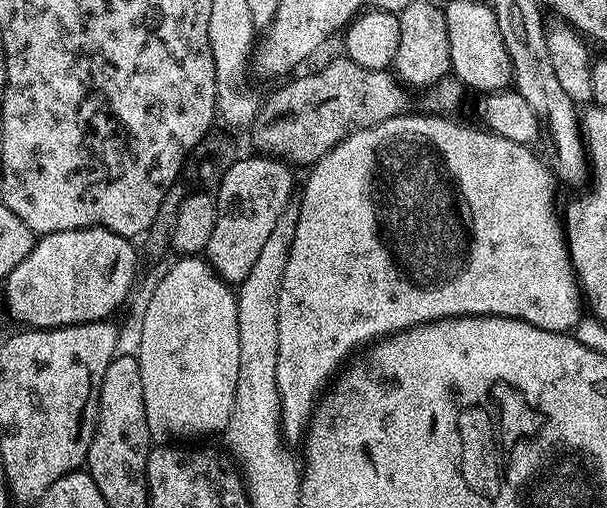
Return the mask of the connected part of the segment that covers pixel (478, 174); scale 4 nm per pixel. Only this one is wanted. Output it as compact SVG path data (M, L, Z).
M447 115L407 116L390 117L388 121L351 133L344 141L332 147L320 161L310 166L308 173L311 174L304 185L302 182L303 198L297 206L299 218L295 238L289 251L289 263L285 263L285 275L281 279L281 295L277 299L277 387L284 430L292 429L295 433L303 433L308 428L321 394L340 372L344 364L342 361L366 341L375 343L401 333L404 329L417 328L419 325L428 325L431 321L444 321L451 317L512 317L545 331L566 333L574 330L584 312L579 282L575 269L571 266L571 252L567 250L565 229L560 216L558 219L555 215L555 199L551 191L553 174L544 158L542 161L534 153L534 148L513 143L513 139L489 133L482 127L470 129L467 125L458 125L451 121L455 119Z

